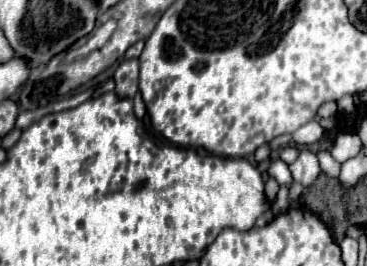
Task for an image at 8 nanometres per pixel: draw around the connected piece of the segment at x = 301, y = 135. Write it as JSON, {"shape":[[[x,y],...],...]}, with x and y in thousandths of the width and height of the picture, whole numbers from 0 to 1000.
{"shape":[[[842,455],[837,470],[815,477],[804,500],[798,500],[798,523],[804,538],[815,545],[842,545],[842,538],[858,538],[880,515],[880,477],[869,470],[869,455]]]}

